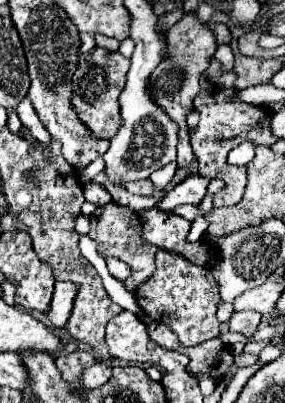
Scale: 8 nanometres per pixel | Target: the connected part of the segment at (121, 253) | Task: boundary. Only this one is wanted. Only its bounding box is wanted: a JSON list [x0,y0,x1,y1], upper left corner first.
[88,203,157,293]

